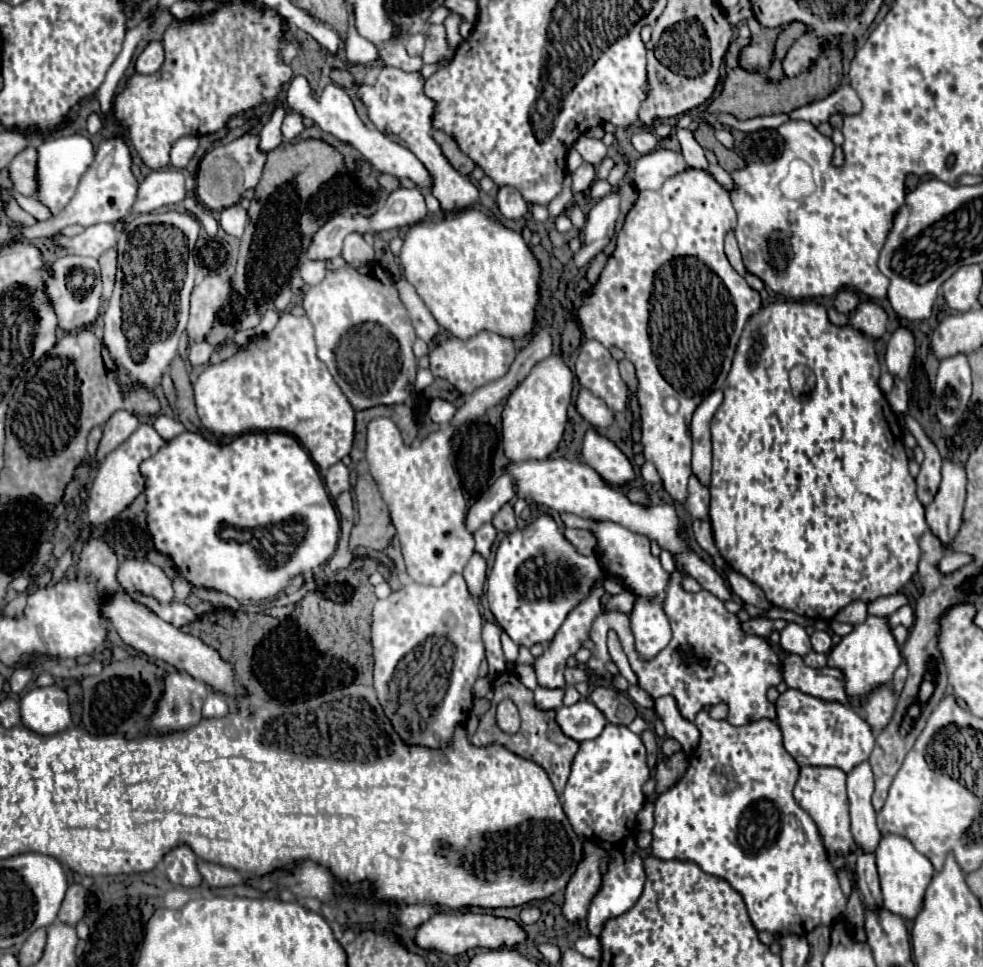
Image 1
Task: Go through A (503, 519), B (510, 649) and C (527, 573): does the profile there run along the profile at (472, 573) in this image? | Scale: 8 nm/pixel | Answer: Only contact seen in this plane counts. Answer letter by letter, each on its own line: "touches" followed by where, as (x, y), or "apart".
A: apart
B: apart
C: touches (484, 585)

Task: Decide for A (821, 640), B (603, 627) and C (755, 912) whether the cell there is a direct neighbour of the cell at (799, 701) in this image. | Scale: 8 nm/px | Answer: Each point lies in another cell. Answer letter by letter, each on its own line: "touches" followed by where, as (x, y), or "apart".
A: apart
B: touches (776, 711)
C: touches (784, 745)

